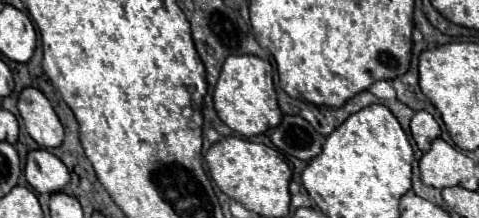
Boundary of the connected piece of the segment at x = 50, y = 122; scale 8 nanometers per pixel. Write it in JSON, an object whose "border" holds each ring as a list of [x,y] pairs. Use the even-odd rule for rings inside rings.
{"border":[[[25,87],[19,93],[17,109],[25,121],[27,133],[41,147],[57,147],[63,141],[63,125],[51,101],[37,87]]]}

